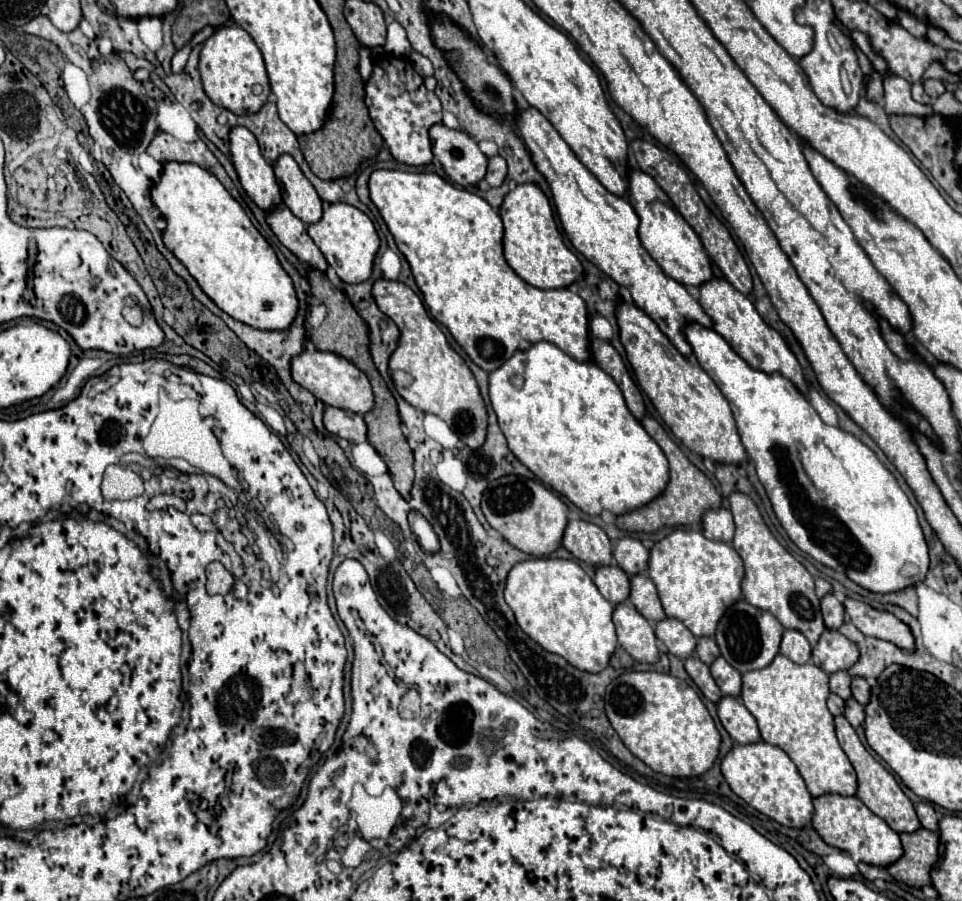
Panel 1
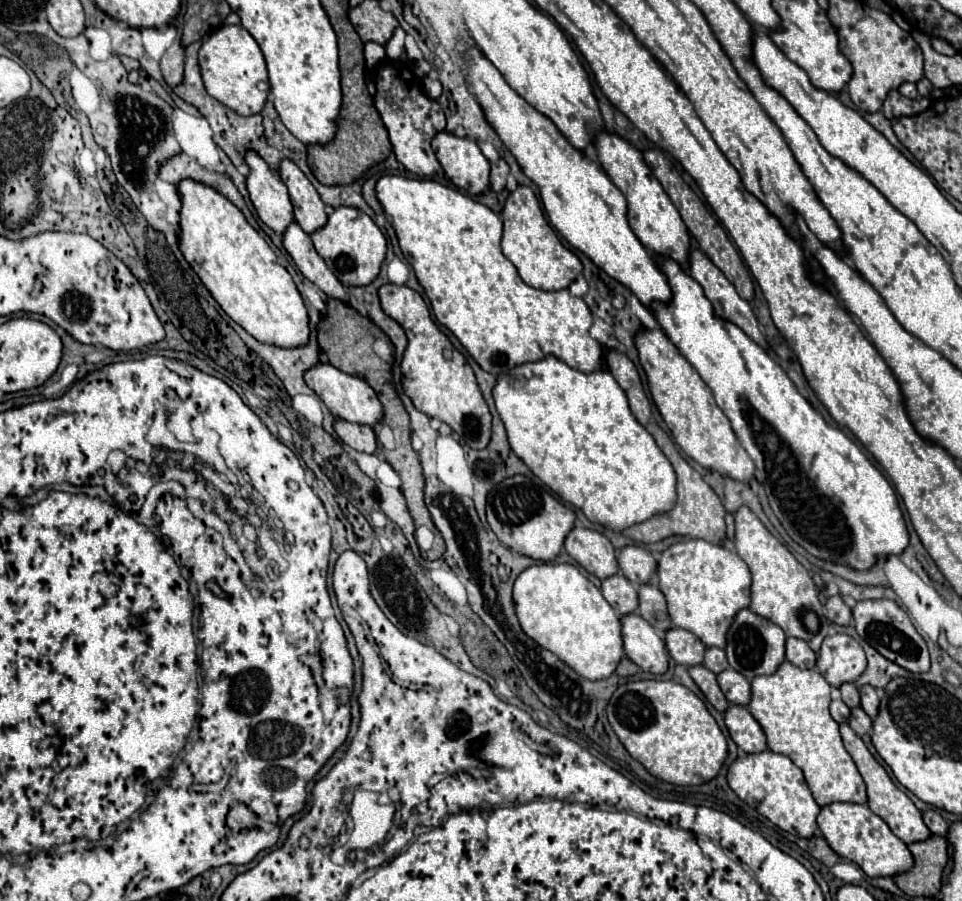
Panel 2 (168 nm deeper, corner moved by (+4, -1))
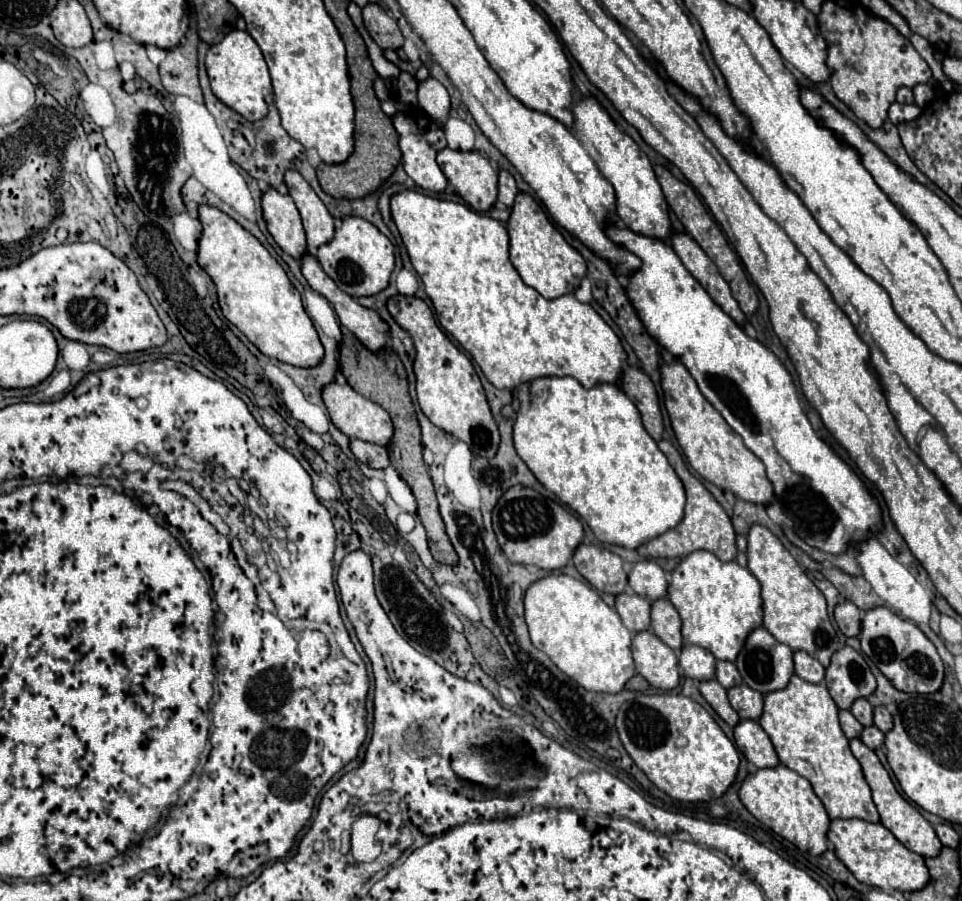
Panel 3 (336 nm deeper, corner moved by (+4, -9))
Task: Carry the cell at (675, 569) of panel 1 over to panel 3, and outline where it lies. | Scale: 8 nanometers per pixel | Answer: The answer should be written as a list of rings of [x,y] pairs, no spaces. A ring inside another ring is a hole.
[[[695,550],[671,572],[667,596],[681,616],[683,640],[709,650],[717,660],[733,662],[747,634],[763,622],[759,592],[757,578],[735,560],[721,562],[713,552]]]

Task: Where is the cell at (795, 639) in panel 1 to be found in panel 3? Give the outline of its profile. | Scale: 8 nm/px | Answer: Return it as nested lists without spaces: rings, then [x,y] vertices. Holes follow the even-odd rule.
[[[803,650],[795,652],[793,660],[795,660],[795,674],[799,678],[803,678],[807,682],[815,682],[815,684],[823,680],[825,668],[815,658],[811,658],[807,652],[803,652]]]

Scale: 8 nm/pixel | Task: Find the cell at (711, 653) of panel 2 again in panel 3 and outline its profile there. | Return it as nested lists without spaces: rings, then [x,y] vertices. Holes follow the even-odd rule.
[[[717,662],[717,670],[715,670],[715,680],[723,686],[723,688],[731,688],[737,684],[743,684],[737,668],[733,662]]]

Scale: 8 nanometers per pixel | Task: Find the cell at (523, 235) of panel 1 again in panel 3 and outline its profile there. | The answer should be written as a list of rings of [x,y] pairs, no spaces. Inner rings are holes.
[[[517,194],[507,222],[507,232],[511,264],[527,286],[535,288],[543,298],[549,300],[573,294],[577,290],[579,282],[585,276],[585,260],[575,248],[565,242],[561,232],[551,224],[545,210],[529,194]]]

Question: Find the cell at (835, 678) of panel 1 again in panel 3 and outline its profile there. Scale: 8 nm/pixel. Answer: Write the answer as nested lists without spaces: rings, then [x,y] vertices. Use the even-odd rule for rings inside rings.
[[[857,698],[851,706],[851,714],[863,724],[863,726],[871,726],[873,724],[873,706],[865,700],[865,698]]]

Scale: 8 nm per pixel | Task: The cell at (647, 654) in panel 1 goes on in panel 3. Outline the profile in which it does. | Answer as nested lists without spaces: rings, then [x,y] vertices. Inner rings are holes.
[[[643,630],[633,638],[635,670],[655,688],[671,690],[679,684],[677,654],[653,632]]]

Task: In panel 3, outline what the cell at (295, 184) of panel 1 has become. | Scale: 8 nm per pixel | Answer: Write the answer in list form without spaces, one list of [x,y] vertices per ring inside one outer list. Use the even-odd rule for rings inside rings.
[[[287,170],[285,184],[289,188],[289,196],[295,200],[297,210],[303,218],[307,248],[311,254],[315,254],[321,244],[333,238],[333,216],[327,212],[325,204],[319,200],[319,196],[297,170]]]

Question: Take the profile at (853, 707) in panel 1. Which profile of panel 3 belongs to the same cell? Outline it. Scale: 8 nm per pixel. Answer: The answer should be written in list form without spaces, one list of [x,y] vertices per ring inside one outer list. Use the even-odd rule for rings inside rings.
[[[867,726],[867,728],[863,728],[863,734],[859,736],[859,740],[865,744],[865,746],[869,746],[871,750],[875,750],[875,748],[881,748],[883,746],[883,732],[879,730],[879,728],[875,728],[875,726]]]

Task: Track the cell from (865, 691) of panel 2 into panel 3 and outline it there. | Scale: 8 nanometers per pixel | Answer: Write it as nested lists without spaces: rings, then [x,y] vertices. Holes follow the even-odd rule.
[[[875,706],[873,708],[873,724],[883,732],[893,728],[893,718],[891,718],[891,714],[889,714],[889,710],[885,706]]]

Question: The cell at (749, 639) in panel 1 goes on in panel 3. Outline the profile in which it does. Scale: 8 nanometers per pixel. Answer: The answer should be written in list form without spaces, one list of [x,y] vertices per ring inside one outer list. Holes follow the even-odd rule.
[[[763,626],[751,630],[751,634],[747,636],[737,660],[735,660],[735,666],[743,678],[743,682],[761,692],[761,694],[767,694],[767,692],[773,692],[773,690],[779,690],[779,688],[785,688],[789,678],[793,676],[793,650],[779,642],[769,630],[765,630]]]

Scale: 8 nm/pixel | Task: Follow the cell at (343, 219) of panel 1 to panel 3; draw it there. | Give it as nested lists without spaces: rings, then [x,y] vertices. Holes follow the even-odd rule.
[[[347,216],[341,220],[341,226],[335,228],[333,240],[319,246],[317,260],[335,284],[355,298],[381,292],[389,284],[391,272],[395,268],[393,244],[389,242],[389,238],[379,232],[371,222],[357,216]]]

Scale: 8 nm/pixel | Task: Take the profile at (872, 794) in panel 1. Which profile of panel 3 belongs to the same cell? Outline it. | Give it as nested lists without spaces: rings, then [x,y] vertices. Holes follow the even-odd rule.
[[[853,738],[853,740],[849,742],[849,746],[851,746],[853,756],[859,760],[859,764],[861,764],[861,768],[863,768],[863,776],[865,776],[865,780],[867,780],[871,792],[873,792],[873,802],[875,802],[875,806],[877,806],[877,810],[879,810],[881,824],[883,824],[905,848],[909,848],[909,850],[913,850],[913,852],[917,852],[917,854],[921,854],[921,856],[925,856],[925,858],[937,856],[937,854],[941,852],[943,844],[939,842],[933,826],[919,814],[919,810],[917,810],[913,804],[909,804],[909,802],[897,792],[897,788],[893,786],[893,782],[891,782],[891,778],[889,778],[889,772],[883,768],[883,764],[879,762],[877,754],[875,754],[871,748],[863,746],[863,742],[861,742],[859,738]]]

